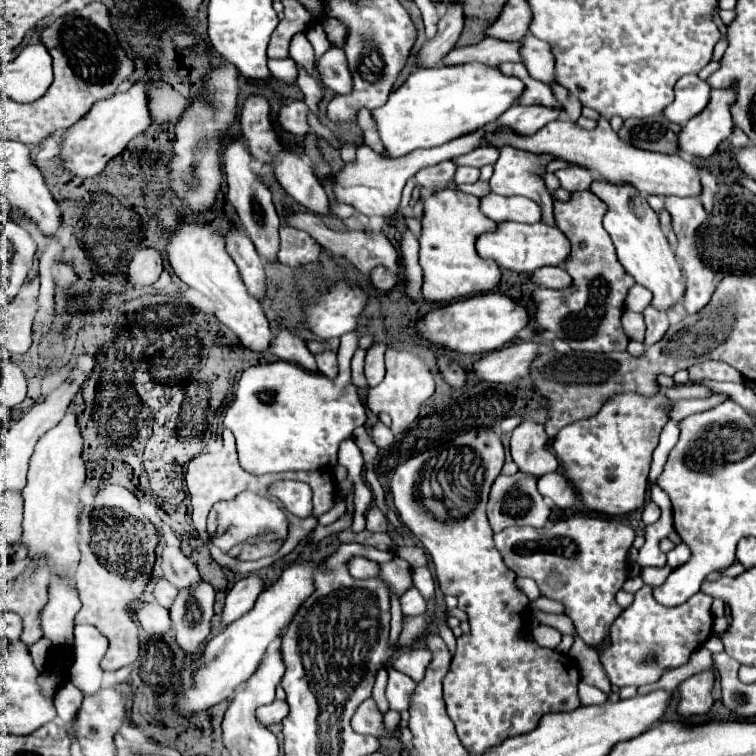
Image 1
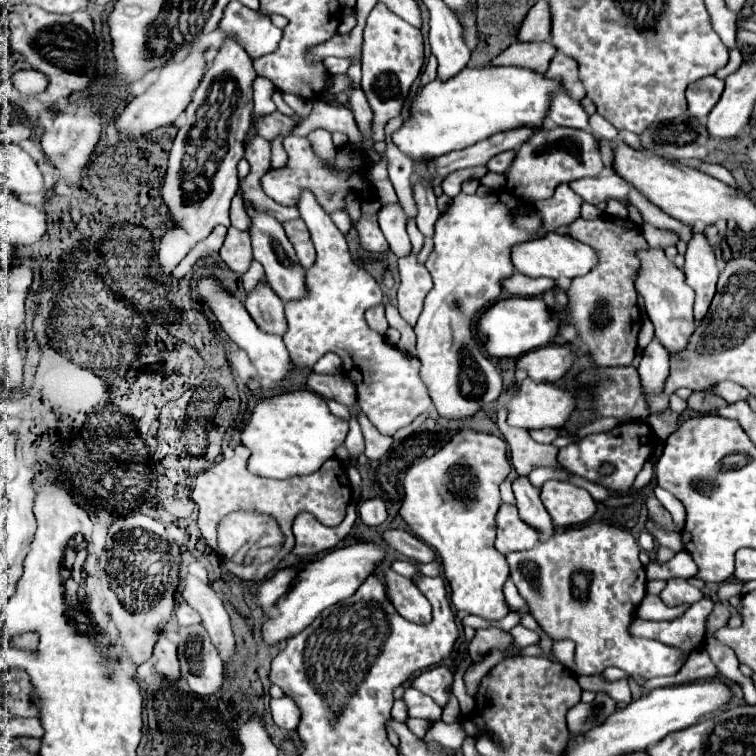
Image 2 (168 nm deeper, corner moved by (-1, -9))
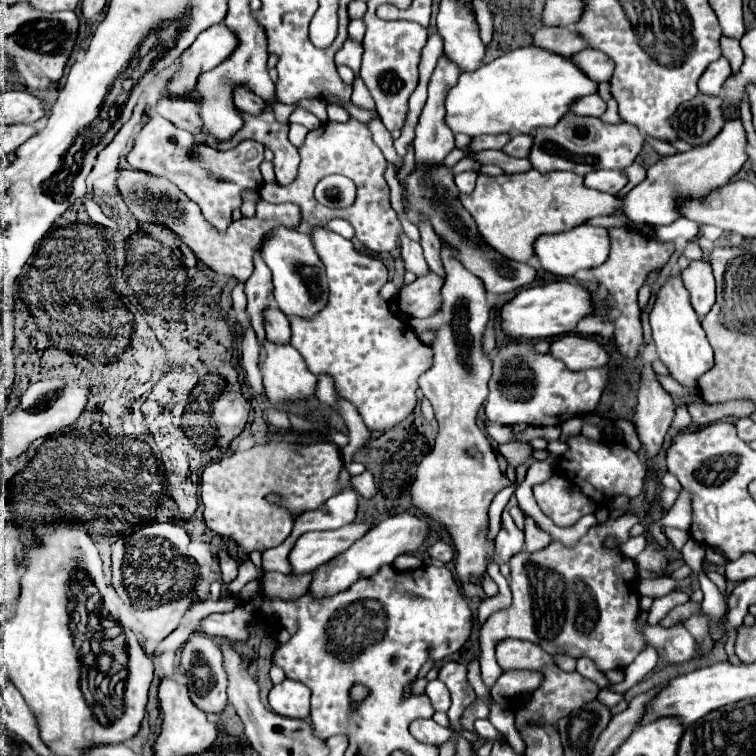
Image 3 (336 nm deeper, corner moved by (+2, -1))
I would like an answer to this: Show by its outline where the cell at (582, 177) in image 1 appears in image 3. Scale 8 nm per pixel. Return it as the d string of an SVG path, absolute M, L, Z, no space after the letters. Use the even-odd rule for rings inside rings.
M604 170L604 172L590 172L588 176L584 176L584 186L600 190L600 192L608 192L608 194L616 194L618 190L622 190L626 186L628 178L624 174L620 174L618 170Z

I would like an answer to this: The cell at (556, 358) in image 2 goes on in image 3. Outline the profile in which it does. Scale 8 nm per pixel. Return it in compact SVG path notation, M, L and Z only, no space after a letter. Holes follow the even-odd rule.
M566 334L560 336L560 340L554 340L550 344L550 352L554 358L562 360L568 370L588 370L588 368L600 368L606 364L608 354L604 348L592 340L578 334Z

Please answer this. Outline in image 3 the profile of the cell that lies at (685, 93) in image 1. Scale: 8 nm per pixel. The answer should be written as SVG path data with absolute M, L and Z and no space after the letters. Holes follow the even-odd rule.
M720 58L716 62L712 62L706 72L700 76L698 80L698 90L702 94L708 94L708 96L718 96L720 90L722 90L722 84L724 80L730 76L730 64L726 58Z

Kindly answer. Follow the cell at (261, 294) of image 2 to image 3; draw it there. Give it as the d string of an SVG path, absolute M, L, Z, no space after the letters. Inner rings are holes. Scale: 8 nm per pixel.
M266 308L264 310L264 330L266 338L278 344L286 344L290 340L290 322L284 312L278 308Z

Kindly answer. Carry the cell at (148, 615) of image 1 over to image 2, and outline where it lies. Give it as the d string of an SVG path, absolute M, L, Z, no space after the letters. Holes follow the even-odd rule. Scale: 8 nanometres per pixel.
M163 634L155 646L153 656L157 658L155 670L169 682L177 682L179 680L179 660L177 660L177 648L175 644Z

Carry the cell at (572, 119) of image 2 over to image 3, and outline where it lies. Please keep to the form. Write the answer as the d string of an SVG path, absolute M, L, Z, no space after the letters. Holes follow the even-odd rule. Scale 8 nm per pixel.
M598 94L580 96L578 100L572 102L570 110L578 116L600 116L606 110L606 102Z

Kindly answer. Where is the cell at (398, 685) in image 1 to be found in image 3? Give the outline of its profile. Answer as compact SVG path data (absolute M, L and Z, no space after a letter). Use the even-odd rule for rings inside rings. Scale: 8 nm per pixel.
M432 680L432 682L426 684L424 694L430 698L434 710L442 710L442 712L448 710L448 706L450 706L450 696L448 696L448 690L444 688L444 684L440 684L438 680Z

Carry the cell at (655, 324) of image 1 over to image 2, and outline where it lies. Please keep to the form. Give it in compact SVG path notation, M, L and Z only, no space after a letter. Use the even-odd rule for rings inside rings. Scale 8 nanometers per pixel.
M657 340L645 348L637 372L641 376L641 390L645 392L649 414L663 416L669 410L669 396L663 392L669 376L669 354Z

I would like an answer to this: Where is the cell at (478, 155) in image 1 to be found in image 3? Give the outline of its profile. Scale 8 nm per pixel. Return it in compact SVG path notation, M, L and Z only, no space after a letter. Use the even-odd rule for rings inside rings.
M518 134L518 136L512 136L502 150L514 158L526 158L530 148L532 148L532 134Z

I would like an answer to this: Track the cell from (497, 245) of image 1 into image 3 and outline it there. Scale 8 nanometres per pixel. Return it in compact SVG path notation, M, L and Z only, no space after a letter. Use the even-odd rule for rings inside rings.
M588 224L574 226L568 232L558 232L558 234L542 234L534 242L534 256L538 258L540 268L546 272L552 272L556 276L572 276L578 270L588 270L600 266L610 254L610 240L608 232L604 228L594 228Z

